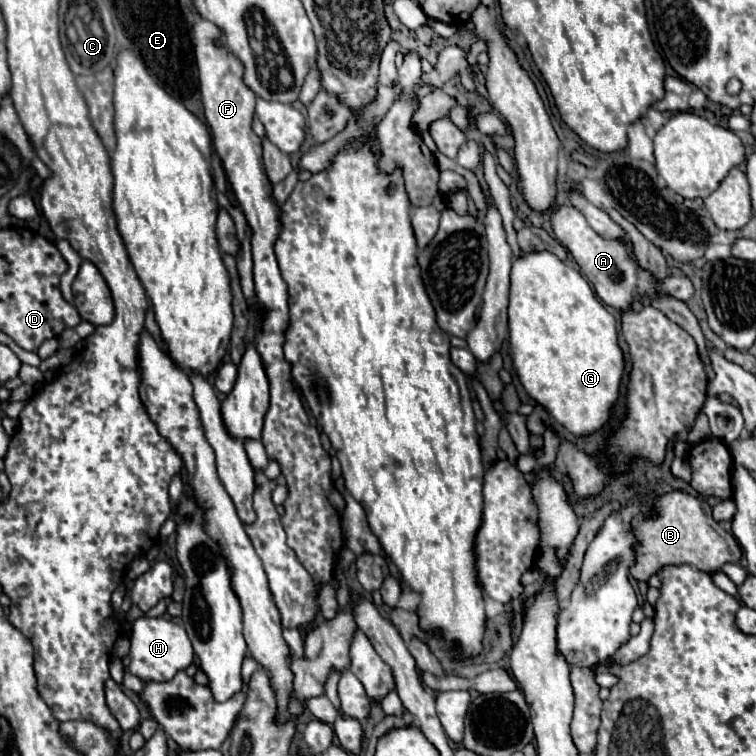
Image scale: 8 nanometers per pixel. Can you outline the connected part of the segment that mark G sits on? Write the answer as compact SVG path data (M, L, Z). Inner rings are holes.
M548 251L524 253L512 263L508 321L512 359L526 393L546 407L546 411L576 437L586 437L602 429L610 421L612 407L618 399L624 373L624 353L618 345L616 319L596 299L586 279Z

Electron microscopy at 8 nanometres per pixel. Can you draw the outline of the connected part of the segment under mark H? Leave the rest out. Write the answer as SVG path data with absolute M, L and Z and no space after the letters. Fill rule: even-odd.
M140 617L132 625L132 639L130 639L130 665L128 671L142 681L170 681L178 671L184 671L194 661L194 651L186 629L174 621L162 617Z

